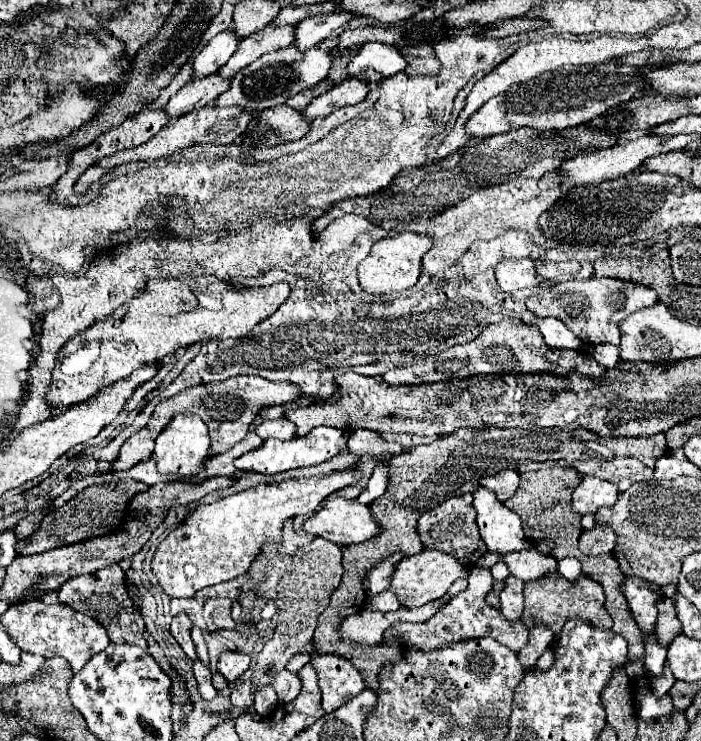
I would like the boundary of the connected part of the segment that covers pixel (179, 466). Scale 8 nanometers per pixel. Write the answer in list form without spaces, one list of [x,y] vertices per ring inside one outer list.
[[[176,413],[155,440],[154,455],[160,473],[186,473],[194,477],[208,459],[208,427],[196,415]]]

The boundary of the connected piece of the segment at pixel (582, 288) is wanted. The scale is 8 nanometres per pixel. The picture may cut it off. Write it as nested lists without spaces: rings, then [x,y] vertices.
[[[570,279],[556,283],[544,291],[540,291],[534,297],[526,299],[526,307],[536,315],[536,317],[556,317],[566,323],[566,327],[584,343],[588,345],[598,345],[598,343],[620,343],[620,329],[618,323],[644,307],[652,307],[658,301],[658,295],[654,289],[640,285],[640,283],[630,283],[630,281],[620,281],[620,279]]]

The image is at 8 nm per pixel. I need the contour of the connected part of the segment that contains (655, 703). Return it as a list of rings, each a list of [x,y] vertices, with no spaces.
[[[642,677],[640,681],[642,685],[638,687],[636,691],[636,709],[638,709],[638,717],[642,717],[644,721],[652,721],[656,717],[672,717],[672,713],[676,711],[674,705],[672,705],[672,697],[670,695],[664,695],[660,699],[656,699],[652,695],[652,691],[648,689],[646,685],[646,677]]]

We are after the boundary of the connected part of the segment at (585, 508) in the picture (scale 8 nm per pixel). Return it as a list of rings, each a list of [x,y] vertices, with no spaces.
[[[582,477],[580,485],[574,489],[572,507],[576,513],[596,513],[604,505],[614,505],[618,497],[618,489],[610,481],[602,481],[598,477]]]

